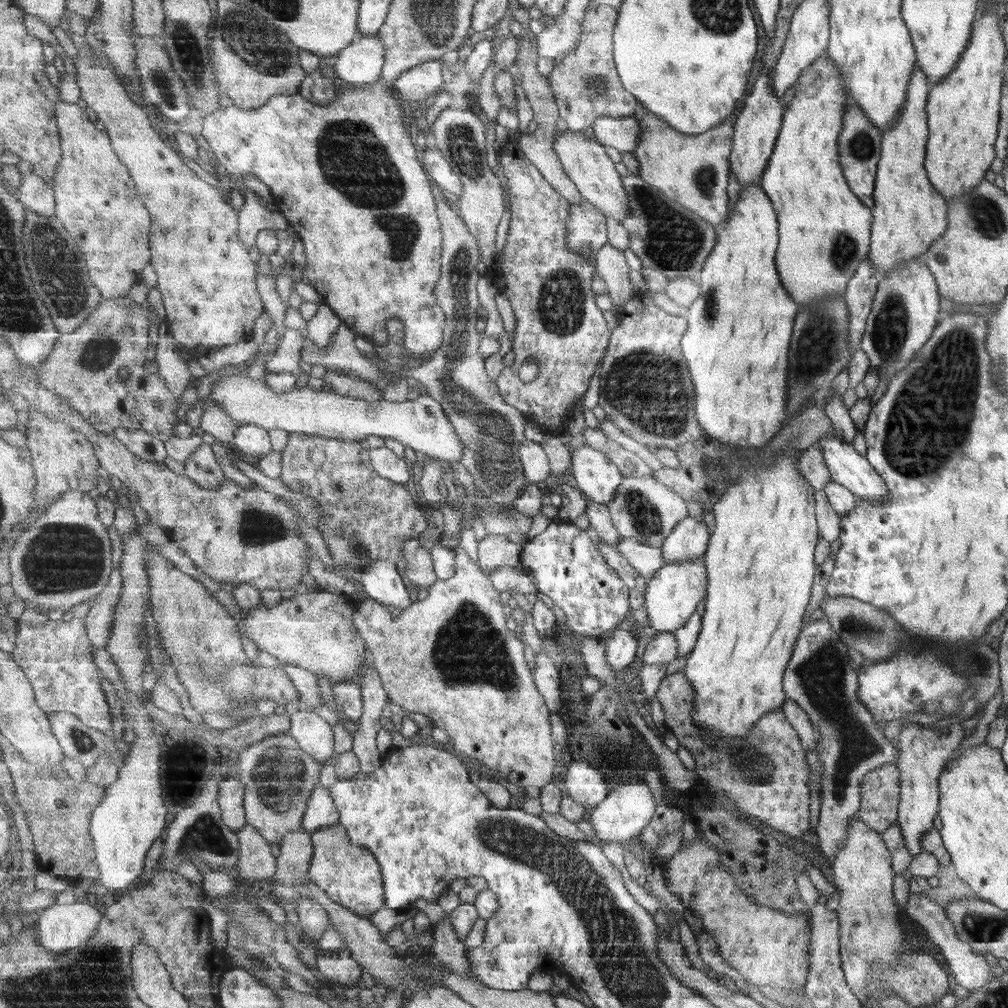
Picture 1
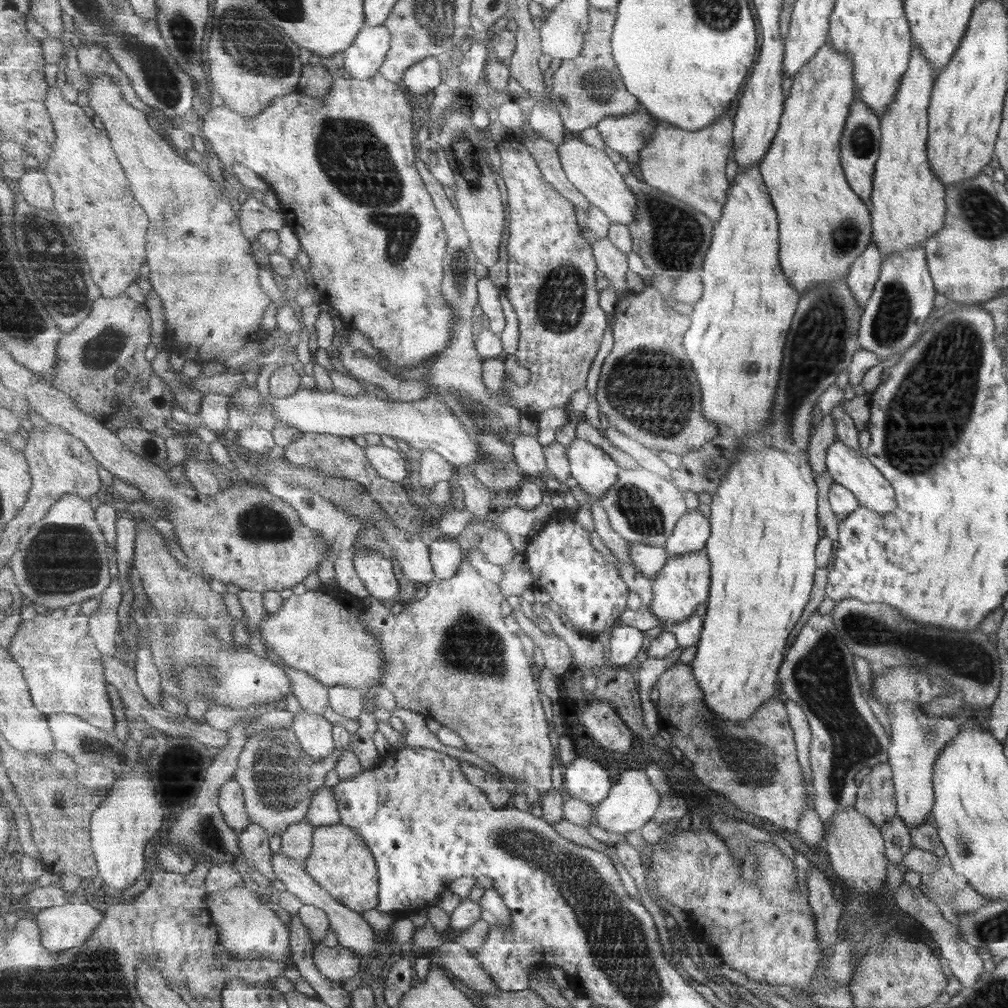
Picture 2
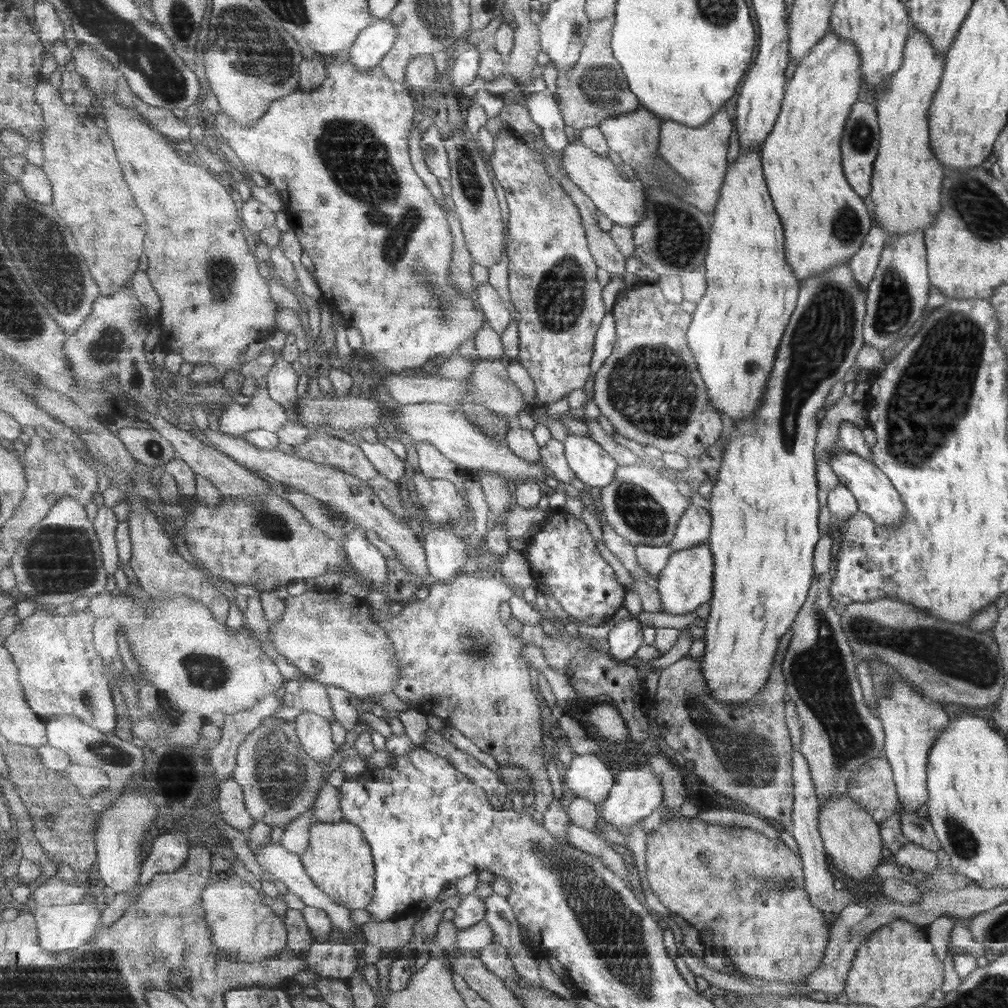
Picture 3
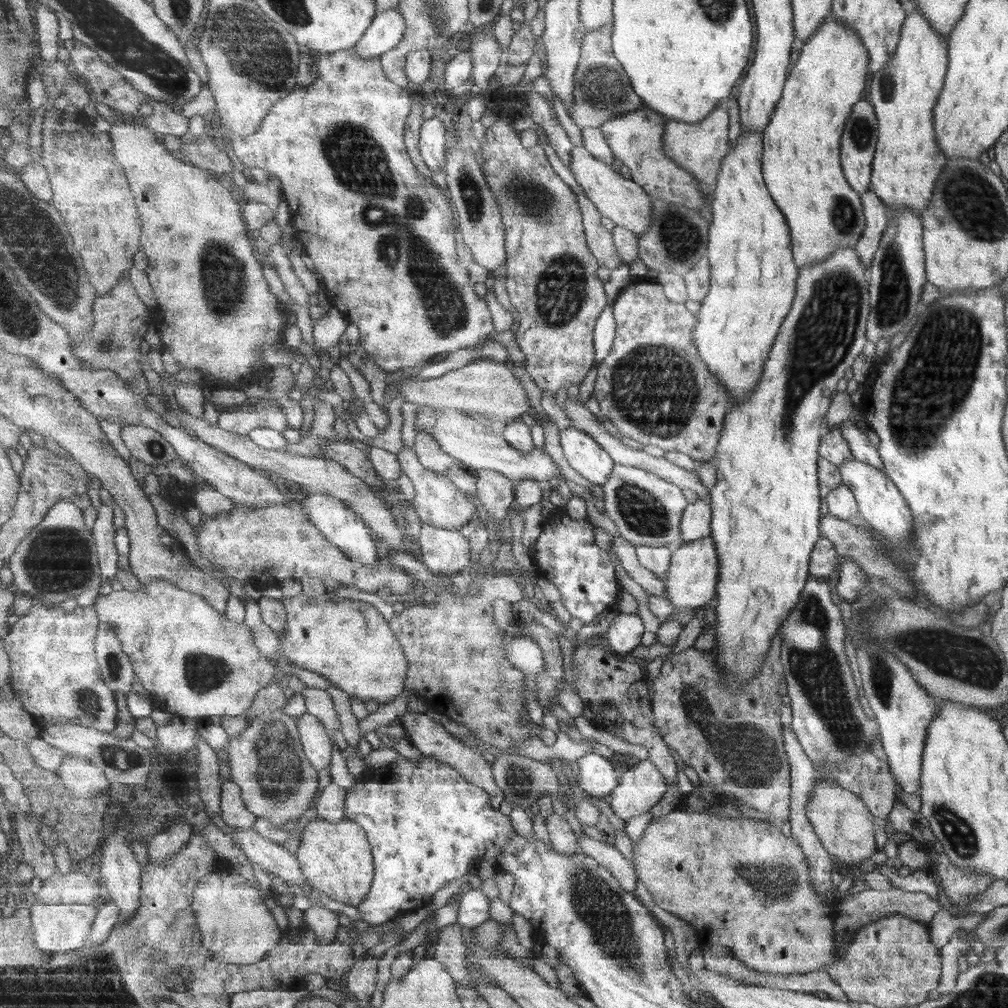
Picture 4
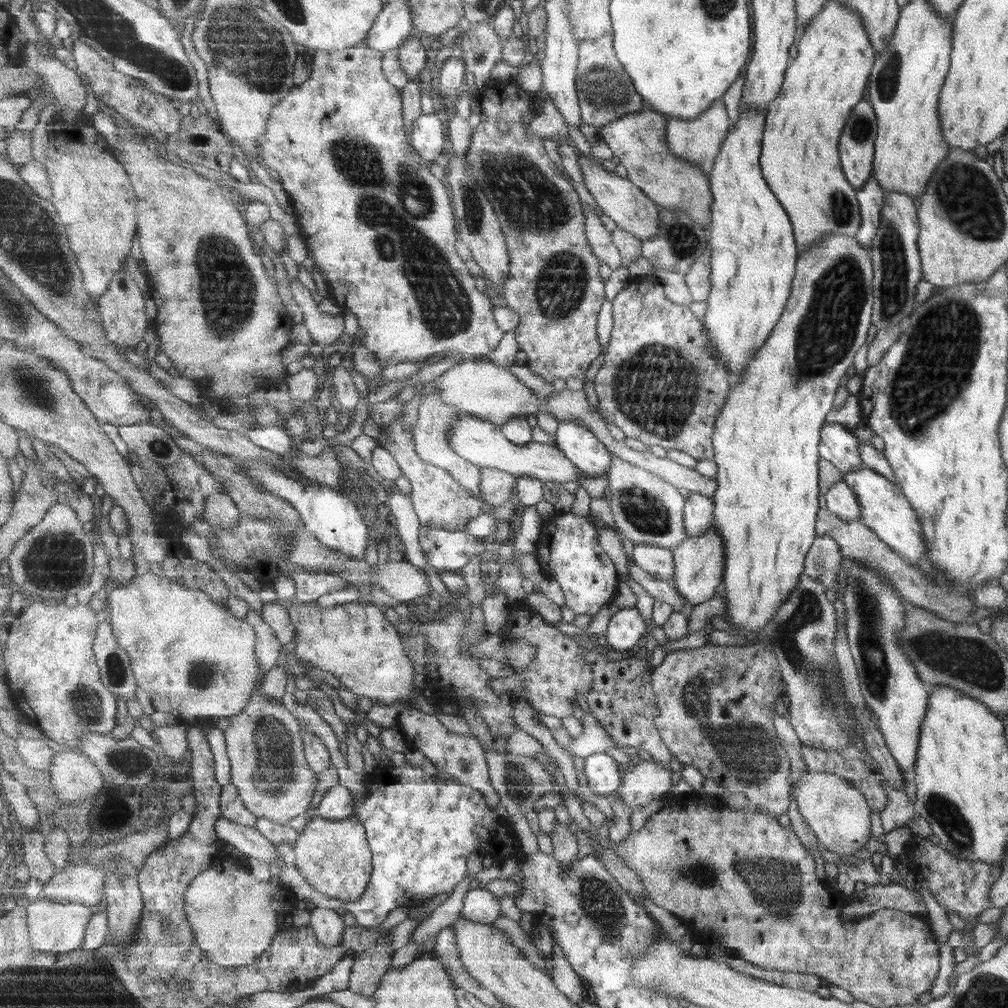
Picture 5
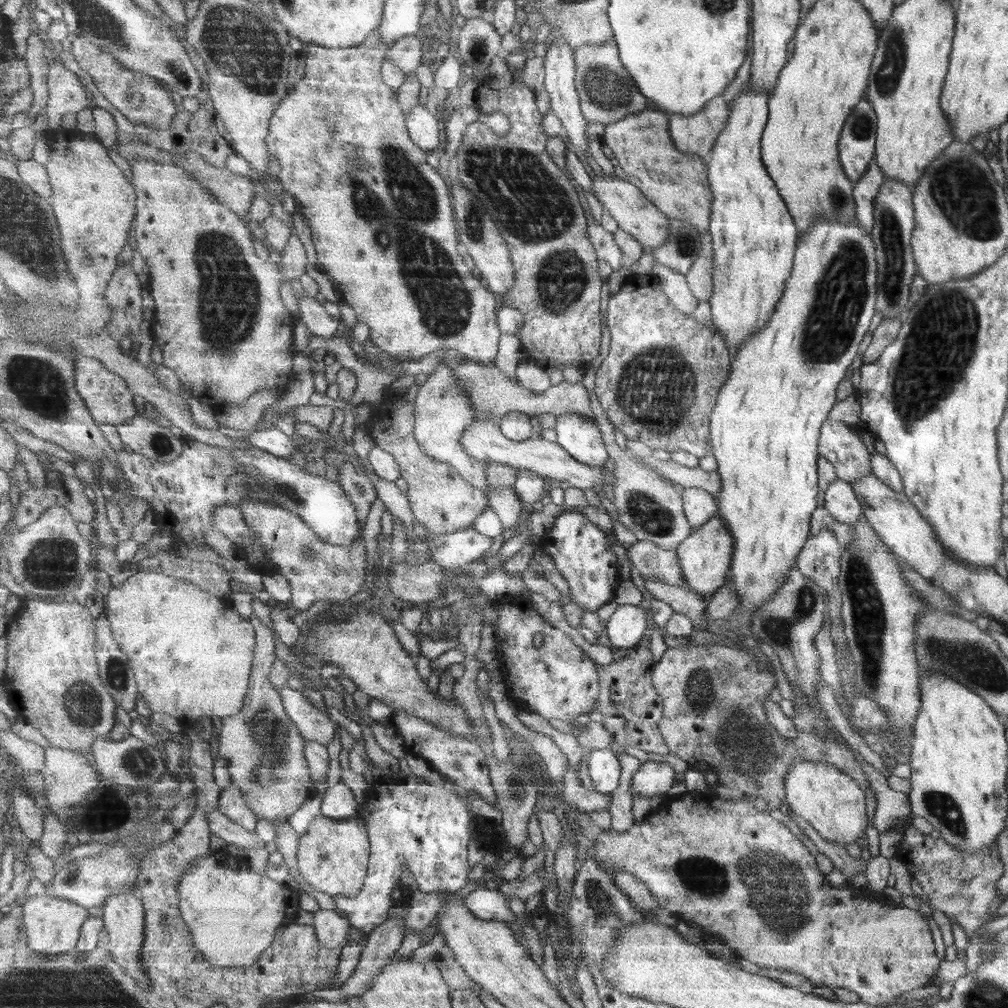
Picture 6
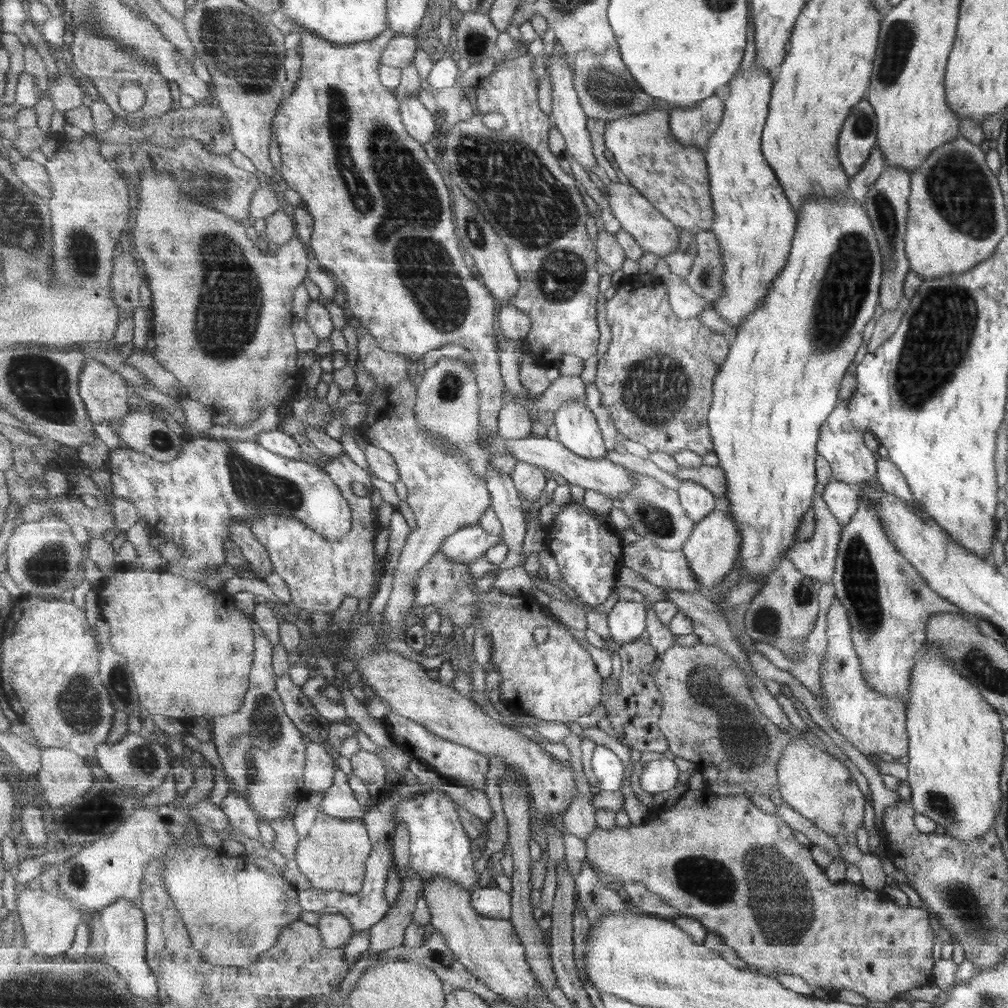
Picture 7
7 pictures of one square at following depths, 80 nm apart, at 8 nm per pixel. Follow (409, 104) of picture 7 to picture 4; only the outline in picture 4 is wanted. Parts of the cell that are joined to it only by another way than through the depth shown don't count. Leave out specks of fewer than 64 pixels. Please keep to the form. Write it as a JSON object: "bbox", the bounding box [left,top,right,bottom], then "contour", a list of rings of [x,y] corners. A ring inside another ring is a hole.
{"bbox":[420,115,448,172],"contour":[[[435,115],[422,124],[420,151],[427,166],[435,172],[444,171],[448,155],[447,130],[442,119]]]}

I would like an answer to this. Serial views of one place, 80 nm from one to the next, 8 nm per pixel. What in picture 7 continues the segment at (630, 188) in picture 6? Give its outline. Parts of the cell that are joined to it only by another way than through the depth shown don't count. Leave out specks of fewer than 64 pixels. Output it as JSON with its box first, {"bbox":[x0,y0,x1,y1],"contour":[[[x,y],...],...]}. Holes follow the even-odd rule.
{"bbox":[604,183,679,258],"contour":[[[610,183],[604,186],[613,214],[620,220],[622,228],[648,252],[659,258],[665,258],[679,246],[679,228],[671,222],[643,193],[630,183]]]}

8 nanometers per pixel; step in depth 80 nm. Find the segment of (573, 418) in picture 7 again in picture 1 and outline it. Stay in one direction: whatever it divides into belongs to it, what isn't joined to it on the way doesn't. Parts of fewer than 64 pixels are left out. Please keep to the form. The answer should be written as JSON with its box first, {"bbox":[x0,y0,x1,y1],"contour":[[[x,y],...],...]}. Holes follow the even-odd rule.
{"bbox":[572,444,625,505],"contour":[[[587,444],[575,446],[572,472],[576,486],[589,500],[606,505],[615,498],[625,477],[614,461]]]}

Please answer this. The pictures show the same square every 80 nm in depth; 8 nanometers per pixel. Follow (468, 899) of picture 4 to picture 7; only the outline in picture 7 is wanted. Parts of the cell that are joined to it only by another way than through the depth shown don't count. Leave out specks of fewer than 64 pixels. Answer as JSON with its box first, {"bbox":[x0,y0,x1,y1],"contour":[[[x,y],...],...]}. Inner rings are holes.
{"bbox":[472,885,513,920],"contour":[[[494,885],[474,890],[472,904],[481,916],[487,918],[510,920],[513,915],[512,895]]]}

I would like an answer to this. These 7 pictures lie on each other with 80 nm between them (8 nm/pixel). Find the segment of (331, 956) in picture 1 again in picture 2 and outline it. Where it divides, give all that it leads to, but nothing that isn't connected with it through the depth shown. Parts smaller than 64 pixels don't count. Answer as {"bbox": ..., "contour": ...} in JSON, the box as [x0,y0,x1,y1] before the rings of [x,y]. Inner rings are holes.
{"bbox":[314,944,361,983],"contour":[[[316,944],[314,960],[318,969],[335,982],[343,983],[359,974],[361,958],[354,950],[341,944],[334,947]]]}

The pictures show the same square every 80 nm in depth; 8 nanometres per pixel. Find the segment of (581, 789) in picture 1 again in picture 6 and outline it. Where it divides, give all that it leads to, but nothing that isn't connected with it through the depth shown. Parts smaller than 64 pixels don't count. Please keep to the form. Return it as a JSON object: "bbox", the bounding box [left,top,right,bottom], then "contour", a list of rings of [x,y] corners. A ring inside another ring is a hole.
{"bbox":[586,749,621,795],"contour":[[[596,749],[586,757],[589,776],[598,792],[609,795],[619,788],[621,762],[612,749]]]}

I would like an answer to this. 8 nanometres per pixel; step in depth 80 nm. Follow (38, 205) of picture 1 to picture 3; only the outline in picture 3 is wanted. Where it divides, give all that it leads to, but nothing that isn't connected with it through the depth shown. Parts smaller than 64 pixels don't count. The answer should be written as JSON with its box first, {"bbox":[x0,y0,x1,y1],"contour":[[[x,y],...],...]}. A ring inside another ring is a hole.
{"bbox":[17,164,54,204],"contour":[[[28,164],[17,177],[31,200],[39,204],[53,204],[54,190],[42,166]]]}

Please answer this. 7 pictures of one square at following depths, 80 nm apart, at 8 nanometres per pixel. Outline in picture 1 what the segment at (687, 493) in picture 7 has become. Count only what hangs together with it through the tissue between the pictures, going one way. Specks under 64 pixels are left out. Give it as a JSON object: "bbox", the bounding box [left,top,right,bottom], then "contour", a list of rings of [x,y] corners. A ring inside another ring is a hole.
{"bbox":[662,516,711,564],"contour":[[[687,516],[662,546],[666,564],[693,562],[704,558],[710,546],[711,532],[704,521]]]}

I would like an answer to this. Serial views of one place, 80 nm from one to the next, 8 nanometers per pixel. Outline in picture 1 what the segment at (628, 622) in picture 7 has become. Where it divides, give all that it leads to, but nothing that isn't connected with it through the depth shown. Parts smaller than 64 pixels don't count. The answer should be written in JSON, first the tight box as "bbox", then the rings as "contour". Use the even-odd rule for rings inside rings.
{"bbox":[604,625,639,673],"contour":[[[622,625],[617,628],[604,641],[607,662],[613,671],[619,673],[633,664],[639,650],[639,638],[629,626]]]}

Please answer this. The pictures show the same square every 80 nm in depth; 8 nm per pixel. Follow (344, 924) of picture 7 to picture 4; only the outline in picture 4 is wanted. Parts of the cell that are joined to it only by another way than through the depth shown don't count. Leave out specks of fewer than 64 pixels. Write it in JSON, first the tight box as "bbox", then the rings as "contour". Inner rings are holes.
{"bbox":[304,905,343,944],"contour":[[[313,905],[304,911],[306,924],[323,944],[336,942],[335,936],[343,924],[341,915],[319,905]]]}

